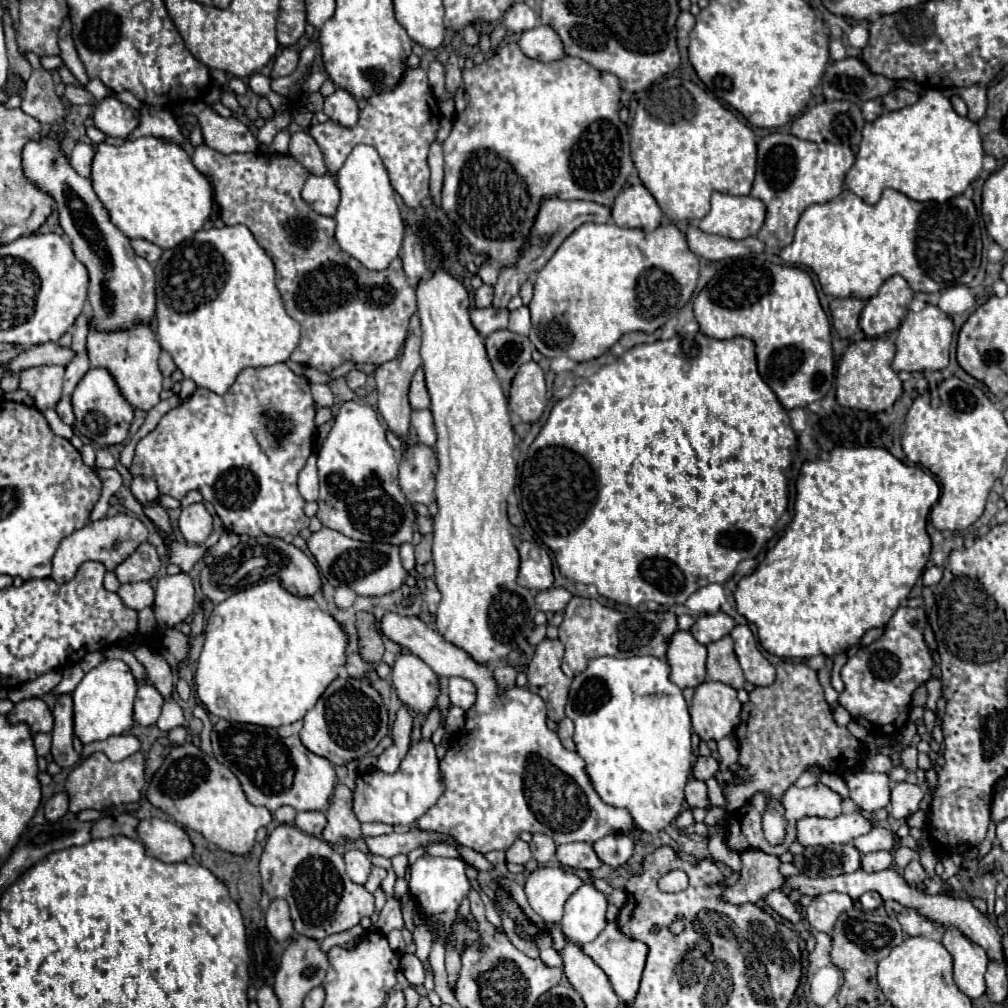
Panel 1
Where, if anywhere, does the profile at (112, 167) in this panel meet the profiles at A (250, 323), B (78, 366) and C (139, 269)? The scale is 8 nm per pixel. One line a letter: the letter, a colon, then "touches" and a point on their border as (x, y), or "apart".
A: touches (183, 241)
B: apart
C: touches (108, 211)

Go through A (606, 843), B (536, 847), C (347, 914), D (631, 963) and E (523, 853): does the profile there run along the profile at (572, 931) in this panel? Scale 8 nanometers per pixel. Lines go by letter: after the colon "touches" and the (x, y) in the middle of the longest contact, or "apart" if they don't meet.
A: apart
B: apart
C: apart
D: touches (597, 936)
E: apart

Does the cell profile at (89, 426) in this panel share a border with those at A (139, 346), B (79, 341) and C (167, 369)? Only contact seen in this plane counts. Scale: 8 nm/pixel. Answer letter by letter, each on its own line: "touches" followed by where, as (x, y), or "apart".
A: touches (116, 385)
B: apart
C: apart

